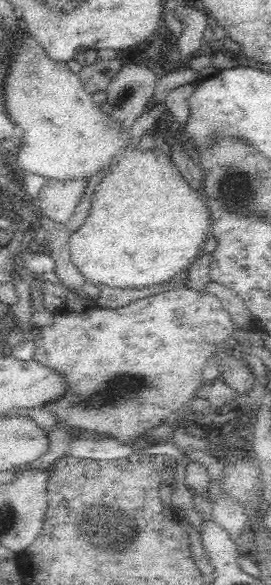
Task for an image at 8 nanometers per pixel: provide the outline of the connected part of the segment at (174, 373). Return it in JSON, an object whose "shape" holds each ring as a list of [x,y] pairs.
{"shape":[[[32,205],[39,224],[46,230],[44,244],[51,250],[50,256],[55,262],[53,271],[60,286],[67,290],[66,295],[60,298],[60,305],[54,311],[51,324],[39,328],[32,336],[35,352],[31,359],[65,377],[65,392],[39,408],[52,414],[55,417],[55,426],[63,430],[65,426],[70,426],[78,428],[80,434],[89,431],[116,438],[121,443],[132,443],[142,432],[159,426],[161,421],[173,414],[177,408],[189,404],[197,396],[204,395],[201,389],[206,382],[202,377],[203,368],[208,362],[214,362],[216,349],[213,347],[233,349],[233,338],[238,327],[225,309],[223,299],[205,290],[193,290],[188,286],[135,300],[115,309],[103,309],[88,297],[77,294],[84,284],[84,278],[71,260],[70,230],[66,224],[47,218],[41,214],[39,208]]]}

